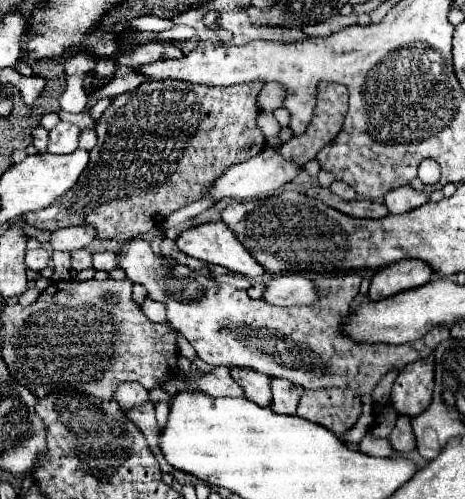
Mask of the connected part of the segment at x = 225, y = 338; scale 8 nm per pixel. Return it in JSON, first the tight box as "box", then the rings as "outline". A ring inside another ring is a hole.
{"box":[119,241,449,445],"outline":[[[131,241],[119,249],[119,267],[125,269],[127,279],[147,287],[149,297],[165,301],[167,319],[179,333],[193,345],[199,359],[209,365],[225,365],[237,369],[253,369],[269,377],[285,377],[305,389],[337,387],[351,389],[361,397],[361,421],[349,427],[343,435],[347,443],[357,445],[365,431],[373,425],[373,389],[385,371],[397,367],[403,369],[407,363],[418,360],[420,353],[408,347],[427,347],[431,355],[437,345],[449,339],[445,325],[433,327],[425,337],[403,343],[357,343],[343,333],[345,317],[351,317],[351,302],[359,293],[361,277],[357,271],[315,279],[319,291],[325,291],[315,307],[277,307],[267,301],[255,301],[247,291],[239,291],[227,283],[217,283],[211,277],[187,271],[185,265],[169,265],[165,257],[155,257],[147,241]]]}

